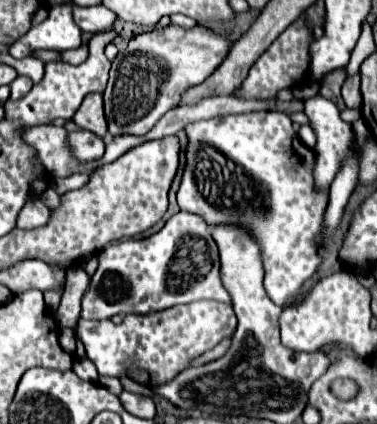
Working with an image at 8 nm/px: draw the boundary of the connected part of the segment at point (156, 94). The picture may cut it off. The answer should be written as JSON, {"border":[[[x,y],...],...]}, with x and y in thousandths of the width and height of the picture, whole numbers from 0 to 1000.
{"border":[[[451,57],[440,66],[414,66],[355,85],[297,142],[292,189],[276,212],[286,316],[382,321],[435,264],[477,241],[493,208],[531,198],[589,151],[605,118],[610,94],[599,85],[531,57],[504,71]]]}

